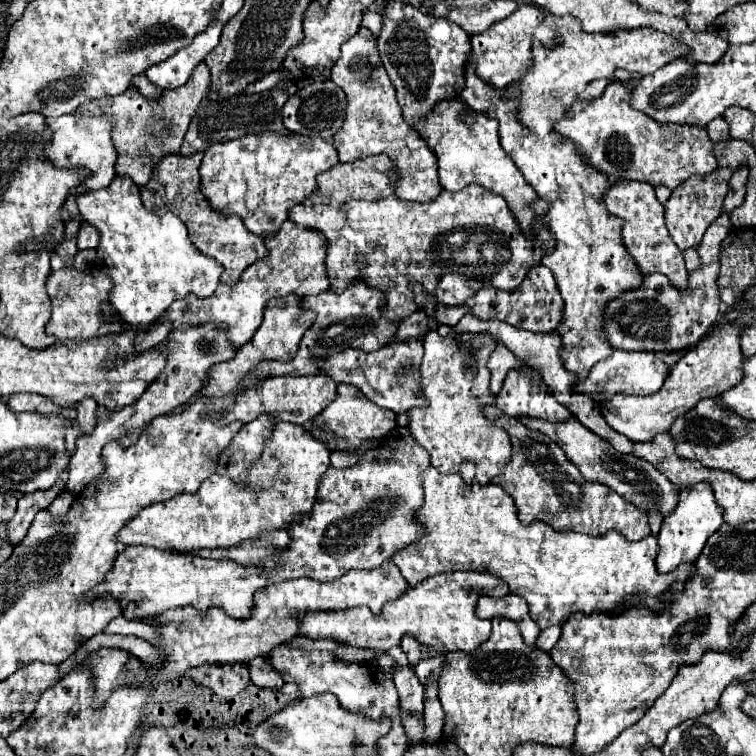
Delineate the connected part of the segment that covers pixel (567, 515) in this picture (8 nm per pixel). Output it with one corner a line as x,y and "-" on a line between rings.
495,404
481,406
481,410
511,438
511,458
505,464
505,470
491,482
501,486
515,500
521,522
529,524
533,520
543,520
557,532
571,530
589,536
603,536
605,532
615,530
629,540
643,540
651,534
645,512
637,510
615,490
583,480
579,470
565,458
563,450
549,436
529,430
519,418
505,416

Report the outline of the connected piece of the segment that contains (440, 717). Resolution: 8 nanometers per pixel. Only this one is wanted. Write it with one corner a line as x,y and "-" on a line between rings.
427,680
425,686
429,686
429,690
425,694
425,730
423,730
423,740
437,742
439,738
443,738
445,714
443,714
443,708
439,704
439,698
437,698
437,684
433,682
433,686
431,686
429,680

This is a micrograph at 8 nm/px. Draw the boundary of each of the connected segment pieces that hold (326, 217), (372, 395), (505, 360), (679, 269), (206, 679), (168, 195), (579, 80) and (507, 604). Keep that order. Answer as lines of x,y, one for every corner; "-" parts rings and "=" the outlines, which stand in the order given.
479,184
465,186
459,192
447,192
443,190
435,200
431,202
407,202
397,196
387,196
381,200
365,202
365,200
349,200
341,208
333,206
305,206
305,204
295,204
289,208
289,220
307,226
311,230
317,230
325,236
327,240
327,276
331,284
353,284
353,282
365,282
371,288
377,288
385,294
385,306
383,306
383,316
399,322
405,316
413,314
415,302
409,284
411,282
421,282
427,292
437,296
437,302
445,306
453,304
463,304
467,298
475,296
477,290
481,288
497,288
497,290
515,290
529,268
541,262
541,256
553,248
553,236
549,236
549,230
545,228
545,212
547,212
547,202
537,198
537,204
533,208
537,210
537,220
535,220
535,236
525,236
515,222
507,202
489,192
487,188
481,188
=
419,340
409,342
391,342
375,352
361,352
361,350
345,350
339,354
331,354
325,358
323,368
325,374
331,376
337,384
353,384
357,386
371,402
375,402
381,408
393,410
393,412
407,412
413,406
423,406
423,398
417,396
417,390
421,388
419,378
419,364
423,358
423,344
=
497,344
489,362
487,362
487,368
491,370
491,394
497,396
507,374
511,370
521,370
525,366
523,360
517,360
517,356
513,356
513,352
509,352
509,348
505,348
505,344
=
637,180
617,182
605,190
605,194
601,196
601,202
607,206
607,210
613,216
623,220
621,238
623,238
625,248
633,256
639,272
641,274
649,274
649,272
665,274
679,292
685,292
689,288
687,286
689,276
685,270
683,254
677,248
677,244
673,244
673,238
669,236
669,230
665,226
665,210
663,210
663,204
655,196
655,188
651,184
637,182
=
205,664
201,668
191,668
189,672
195,682
209,686
221,698
231,698
249,684
247,664
=
197,152
189,158
183,158
179,154
165,156
155,166
155,174
153,174
155,180
151,180
147,186
141,188
141,198
143,198
145,208
151,212
173,212
175,216
179,216
187,224
193,244
197,248
201,248
203,254
213,256
217,262
221,262
225,266
225,272
221,274
221,282
233,286
233,284
237,284
241,272
249,264
263,260
267,256
267,248
263,244
263,238
249,232
241,218
225,216
217,210
213,210
213,206
205,200
201,186
199,186
201,158
203,158
203,152
=
547,14
543,18
543,22
537,26
535,34
533,34
533,58
531,58
531,66
527,68
527,72
511,82
503,94
503,98
517,102
517,120
519,124
523,124
525,128
529,128
533,134
537,136
547,136
553,130
553,122
557,118
561,118
561,114
575,102
577,94
595,78
611,78
615,68
625,68
631,70
633,74
653,74
657,68
669,64
671,60
679,58
681,54
685,54
685,46
679,44
677,40
669,38
667,34
655,32
651,28
637,28
633,32
623,32
617,30
615,34
589,34
583,32
579,22
573,16
555,16
555,14
=
511,592
503,598
481,596
477,602
477,608
475,608
475,614
479,618
489,618
489,620
491,618
507,618
507,620
515,622
521,630
525,644
529,644
529,646
535,646
535,640
541,632
541,628
537,628
537,624
531,620
525,600

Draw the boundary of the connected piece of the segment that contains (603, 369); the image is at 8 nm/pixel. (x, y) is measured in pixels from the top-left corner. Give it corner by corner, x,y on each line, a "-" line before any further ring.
613,348
609,358
597,362
589,370
589,376
583,382
575,384
575,392
585,394
585,396
593,398
595,402
607,402
615,394
641,394
641,396
645,396
645,394
653,394
661,388
667,372
669,372
669,366
663,364
661,360
657,360
653,352
645,352
645,350
643,352
629,352
629,350

